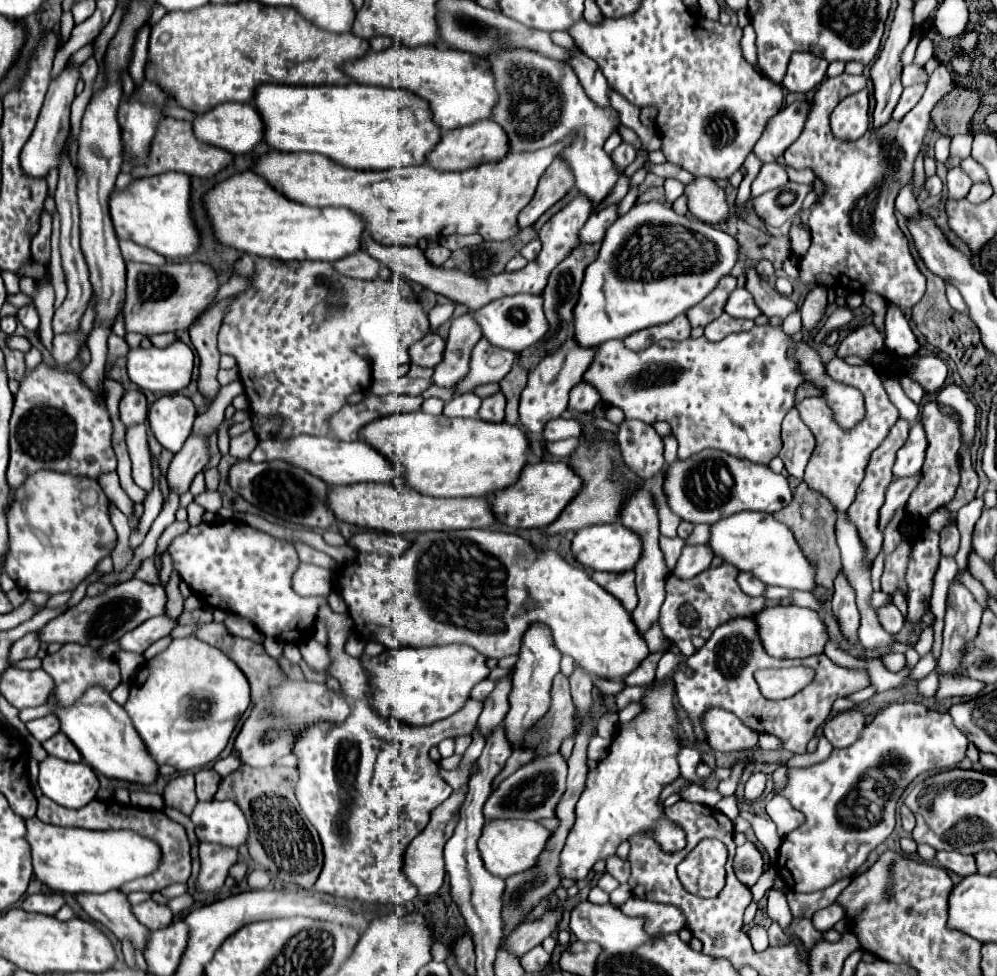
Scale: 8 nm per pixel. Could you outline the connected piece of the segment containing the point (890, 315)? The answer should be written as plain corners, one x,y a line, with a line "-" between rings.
887,304
887,316
885,316
885,350
889,354
907,358
907,356
919,356
919,342
915,338
915,334
911,332
909,322
905,320
903,312
893,306

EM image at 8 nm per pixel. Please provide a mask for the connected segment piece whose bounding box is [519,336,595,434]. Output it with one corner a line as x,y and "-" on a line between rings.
569,336
567,342
557,352
553,352
547,358
543,358
541,364
533,372
529,372
529,382
527,382
525,390
521,392
519,424
525,430
529,430
531,434
541,434
549,420
559,418
567,410
569,390
583,378
583,372
591,364
593,356
595,356
595,348
581,348

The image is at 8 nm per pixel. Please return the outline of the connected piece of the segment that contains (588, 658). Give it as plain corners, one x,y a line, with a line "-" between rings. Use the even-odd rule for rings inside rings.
421,532
399,558
361,554
355,562
343,564
337,576
337,592
349,608
357,634
389,648
443,646
459,642
473,646
487,658
499,660
519,654
523,634
533,624
545,624
553,634
557,650
571,656
575,664
581,664
581,668
597,678
625,678
649,654
631,614
615,596
603,590
585,568
569,564
555,550
537,550
531,542
511,532

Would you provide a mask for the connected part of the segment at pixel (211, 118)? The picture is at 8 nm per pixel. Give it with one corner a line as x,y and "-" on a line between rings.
233,102
221,104
221,106
201,114
199,118
195,118
193,130
195,130
195,136
199,136
199,140
225,148
231,154
249,154
265,138
263,118
253,104
233,104

